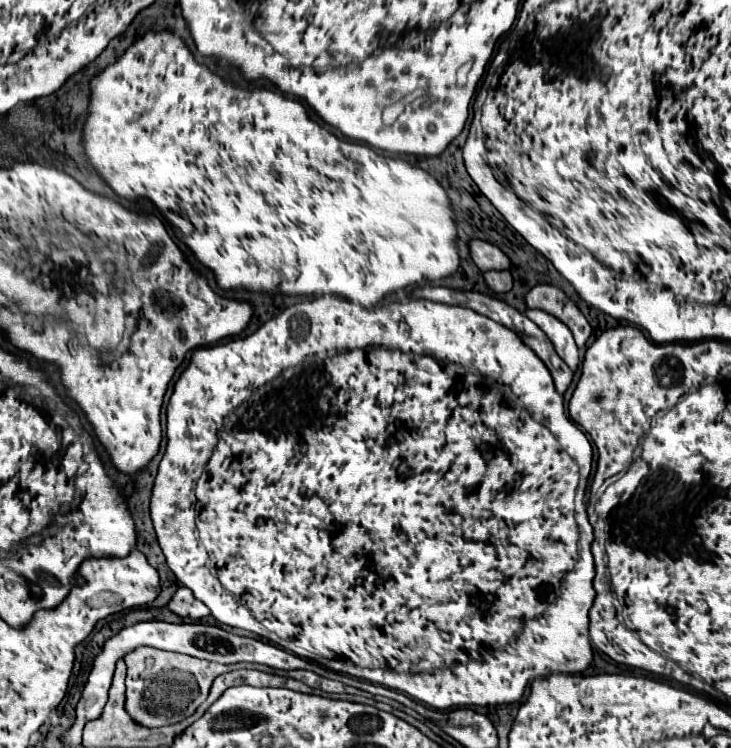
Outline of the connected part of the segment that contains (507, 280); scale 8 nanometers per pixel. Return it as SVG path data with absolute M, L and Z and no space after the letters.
M487 271L485 281L495 293L509 293L513 289L513 277L509 271Z

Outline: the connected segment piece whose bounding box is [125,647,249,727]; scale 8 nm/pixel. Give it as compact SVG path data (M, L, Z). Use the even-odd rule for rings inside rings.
M139 647L125 657L127 663L127 709L133 721L141 725L161 727L177 723L195 713L195 709L207 699L213 679L227 671L237 671L249 667L245 663L221 665L203 659L195 659L181 653L161 651L153 647Z

